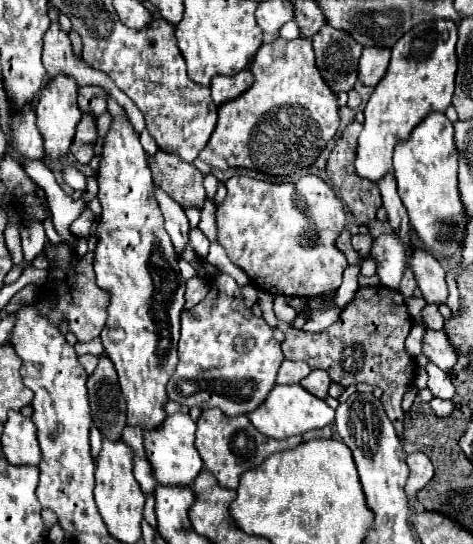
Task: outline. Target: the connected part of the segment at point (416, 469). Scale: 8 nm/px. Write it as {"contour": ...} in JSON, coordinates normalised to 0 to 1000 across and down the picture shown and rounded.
{"contour":[[[871,833],[871,836],[863,836],[863,840],[858,840],[858,851],[863,851],[863,858],[867,858],[867,877],[863,877],[863,884],[858,884],[854,903],[858,903],[858,910],[871,917],[871,914],[879,914],[879,906],[913,881],[918,858],[913,858],[905,836],[896,836],[896,833]]]}

